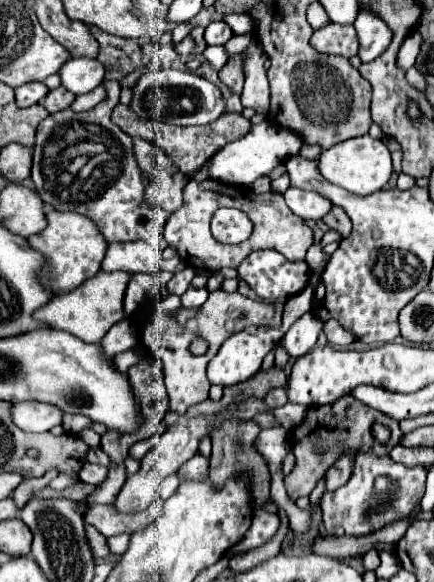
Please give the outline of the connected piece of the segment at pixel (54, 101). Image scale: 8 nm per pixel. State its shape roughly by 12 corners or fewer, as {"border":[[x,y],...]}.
{"border":[[64,86],[50,90],[44,98],[48,112],[70,108],[74,94]]}

